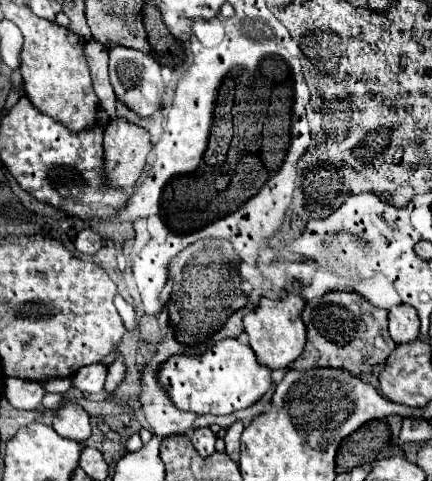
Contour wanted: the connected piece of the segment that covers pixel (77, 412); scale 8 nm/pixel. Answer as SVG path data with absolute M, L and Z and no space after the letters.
M65 402L55 410L53 428L57 434L65 438L73 438L77 442L83 442L91 436L89 414L79 404L73 402Z

